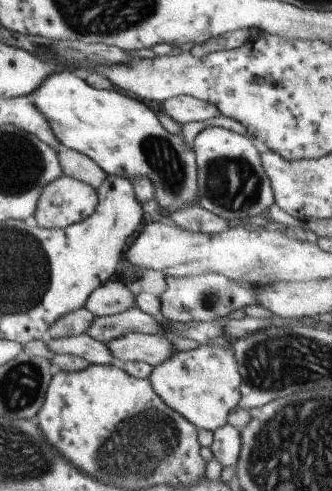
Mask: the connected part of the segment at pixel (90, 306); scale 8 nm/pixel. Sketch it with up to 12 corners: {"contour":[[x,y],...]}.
{"contour":[[117,281],[102,283],[84,305],[94,316],[136,307],[136,295]]}

